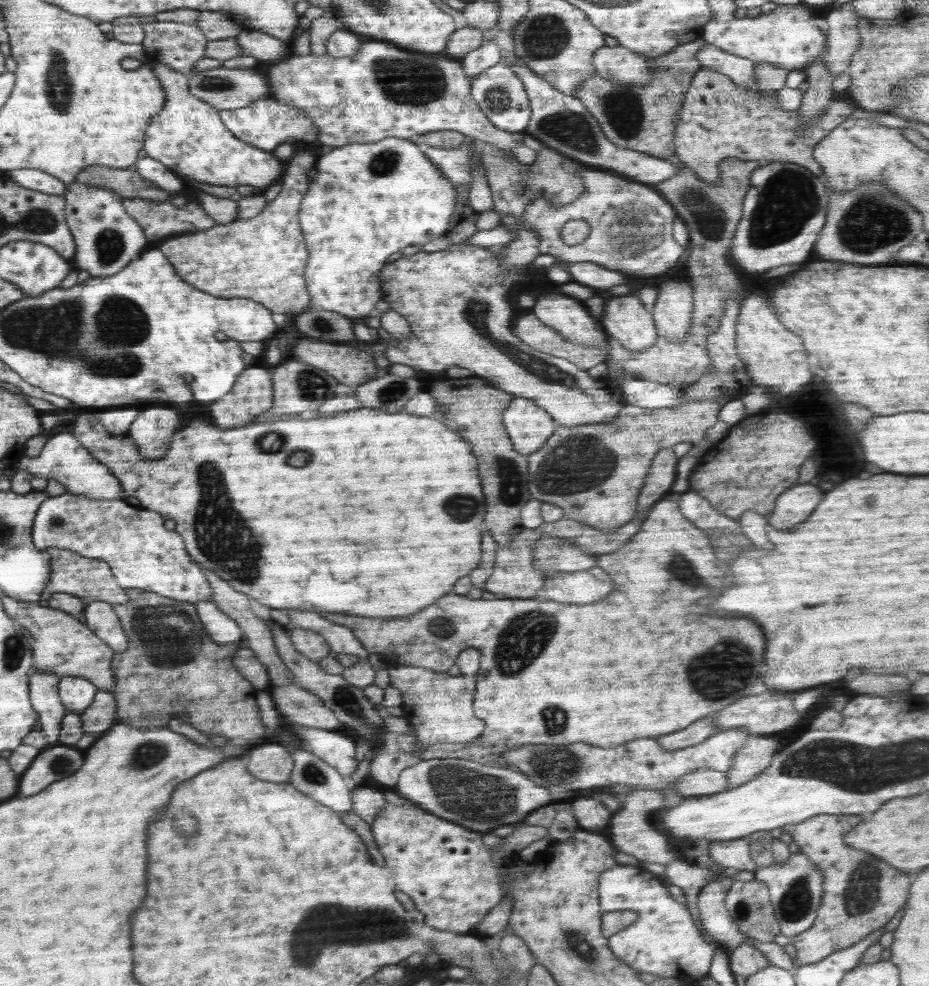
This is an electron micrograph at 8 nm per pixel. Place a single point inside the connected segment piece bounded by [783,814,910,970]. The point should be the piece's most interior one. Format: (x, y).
(851, 909)

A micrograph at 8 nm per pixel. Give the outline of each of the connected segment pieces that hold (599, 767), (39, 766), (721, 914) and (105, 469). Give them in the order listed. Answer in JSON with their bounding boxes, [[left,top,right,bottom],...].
[[504,728,752,790],[22,744,85,796],[698,877,751,950],[16,430,125,500]]

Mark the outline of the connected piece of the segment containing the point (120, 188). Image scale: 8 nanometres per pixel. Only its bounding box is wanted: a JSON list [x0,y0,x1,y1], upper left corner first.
[77,164,169,203]

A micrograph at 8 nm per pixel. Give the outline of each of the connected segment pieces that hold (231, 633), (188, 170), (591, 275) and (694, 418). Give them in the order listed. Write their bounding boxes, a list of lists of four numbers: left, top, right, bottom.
[[195,601,243,644],[145,63,287,192],[566,262,634,290],[527,397,730,531]]

